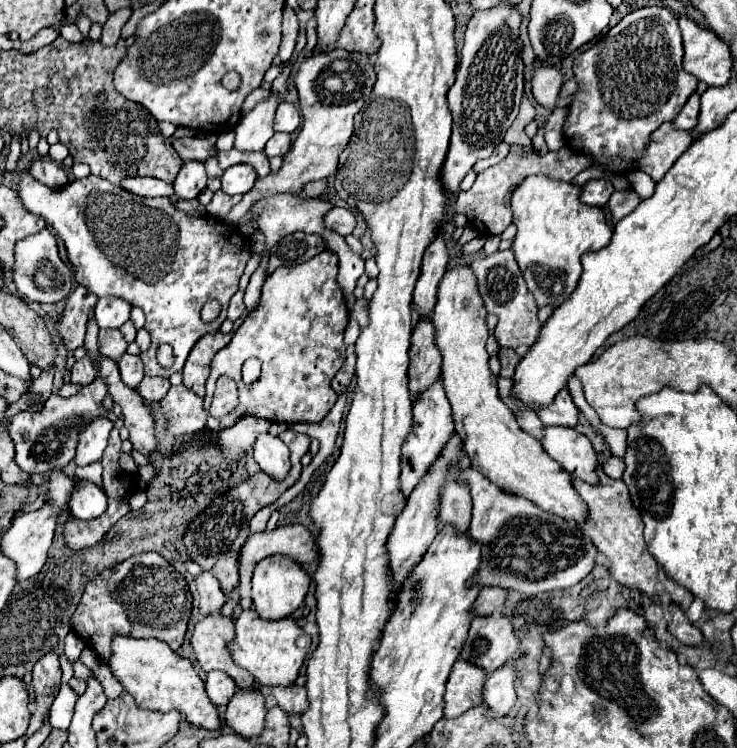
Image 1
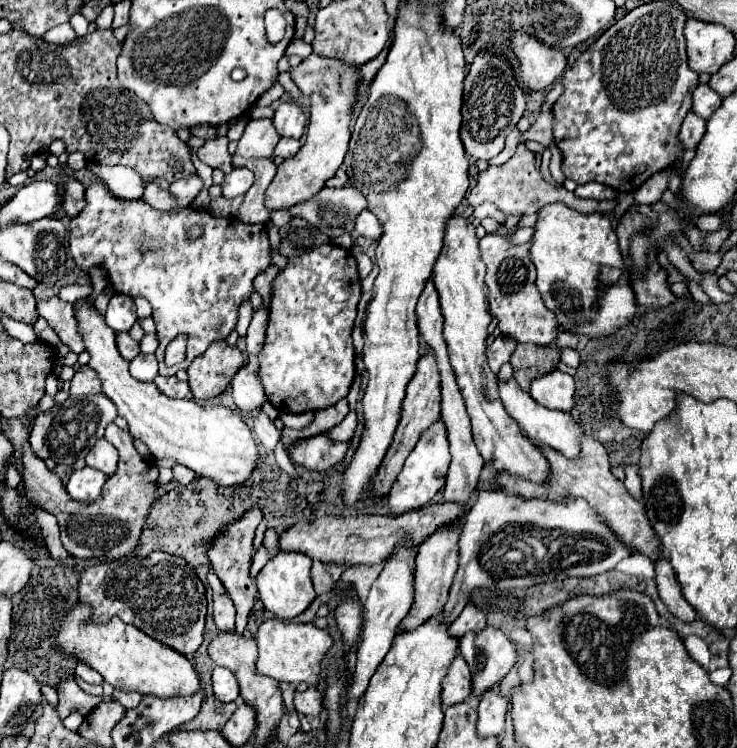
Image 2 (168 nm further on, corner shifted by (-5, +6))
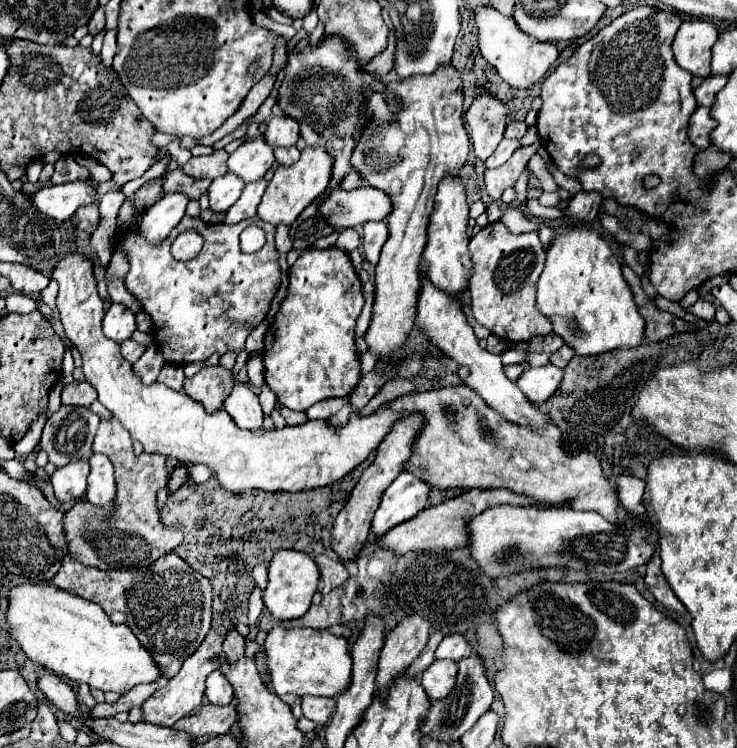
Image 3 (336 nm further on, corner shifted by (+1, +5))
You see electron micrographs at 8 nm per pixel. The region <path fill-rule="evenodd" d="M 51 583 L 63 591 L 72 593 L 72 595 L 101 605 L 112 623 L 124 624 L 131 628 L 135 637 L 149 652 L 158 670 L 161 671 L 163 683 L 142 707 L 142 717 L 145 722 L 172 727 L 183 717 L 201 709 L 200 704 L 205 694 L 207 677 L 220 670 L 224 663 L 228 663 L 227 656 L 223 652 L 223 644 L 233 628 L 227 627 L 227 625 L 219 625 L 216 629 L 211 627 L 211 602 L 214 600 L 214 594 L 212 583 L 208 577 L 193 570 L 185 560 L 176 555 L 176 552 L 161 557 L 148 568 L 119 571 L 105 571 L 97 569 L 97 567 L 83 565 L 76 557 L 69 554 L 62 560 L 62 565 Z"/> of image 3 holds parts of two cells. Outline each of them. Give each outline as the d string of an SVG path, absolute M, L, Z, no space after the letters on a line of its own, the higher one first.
M176 552L161 557L148 568L119 571L105 571L97 569L97 567L83 565L76 557L69 554L62 560L62 565L51 583L72 595L94 601L95 604L101 605L112 623L124 624L131 628L135 637L153 658L158 670L161 671L161 681L170 680L179 673L183 662L195 653L212 628L211 602L214 600L212 583L208 577L193 570L185 560L176 555Z
M219 625L216 629L211 628L199 648L195 650L195 653L183 662L179 673L170 680L163 681L160 689L153 693L149 700L145 701L142 707L142 717L145 722L172 727L174 723L177 723L183 717L201 709L200 704L205 694L207 677L211 673L220 670L224 663L228 663L227 656L223 652L223 644L232 628L227 627L227 625Z

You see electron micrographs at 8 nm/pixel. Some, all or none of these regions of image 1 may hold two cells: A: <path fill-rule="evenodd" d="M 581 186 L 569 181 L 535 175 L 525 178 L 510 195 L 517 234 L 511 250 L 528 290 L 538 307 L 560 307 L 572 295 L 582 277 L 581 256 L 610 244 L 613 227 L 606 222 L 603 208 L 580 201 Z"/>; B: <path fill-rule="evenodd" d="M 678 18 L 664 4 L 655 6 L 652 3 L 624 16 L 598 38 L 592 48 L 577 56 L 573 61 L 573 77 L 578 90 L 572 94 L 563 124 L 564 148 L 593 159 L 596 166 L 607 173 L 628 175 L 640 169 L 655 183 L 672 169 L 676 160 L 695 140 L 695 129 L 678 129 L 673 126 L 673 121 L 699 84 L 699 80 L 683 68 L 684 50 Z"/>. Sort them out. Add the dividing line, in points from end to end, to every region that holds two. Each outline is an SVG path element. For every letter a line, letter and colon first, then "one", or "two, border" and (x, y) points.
A: one
B: two, border (672, 123), (670, 121), (662, 123), (650, 135), (648, 145), (638, 161), (639, 168)

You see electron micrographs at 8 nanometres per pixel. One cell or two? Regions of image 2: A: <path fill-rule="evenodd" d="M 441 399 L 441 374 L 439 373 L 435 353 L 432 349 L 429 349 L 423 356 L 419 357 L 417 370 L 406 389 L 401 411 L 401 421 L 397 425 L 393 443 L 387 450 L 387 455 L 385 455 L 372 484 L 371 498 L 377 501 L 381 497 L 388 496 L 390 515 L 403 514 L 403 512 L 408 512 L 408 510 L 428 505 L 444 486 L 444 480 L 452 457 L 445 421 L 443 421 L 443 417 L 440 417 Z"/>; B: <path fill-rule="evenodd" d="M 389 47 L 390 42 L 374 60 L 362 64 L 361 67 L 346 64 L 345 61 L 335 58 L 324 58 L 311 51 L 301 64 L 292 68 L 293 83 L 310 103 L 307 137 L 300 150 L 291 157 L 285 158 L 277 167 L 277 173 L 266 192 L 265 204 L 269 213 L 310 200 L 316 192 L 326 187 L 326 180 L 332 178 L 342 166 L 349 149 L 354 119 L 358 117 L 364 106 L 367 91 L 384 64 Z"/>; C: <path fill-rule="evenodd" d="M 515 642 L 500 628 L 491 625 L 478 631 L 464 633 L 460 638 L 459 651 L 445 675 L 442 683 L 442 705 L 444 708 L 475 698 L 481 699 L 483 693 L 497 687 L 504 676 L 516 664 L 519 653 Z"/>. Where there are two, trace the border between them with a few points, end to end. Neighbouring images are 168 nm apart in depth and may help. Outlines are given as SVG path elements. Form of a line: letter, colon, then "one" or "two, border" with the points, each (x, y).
A: two, border (440, 417), (420, 434), (404, 459), (387, 495)
B: two, border (360, 67), (359, 71), (362, 81), (359, 85), (359, 95), (353, 110), (354, 118)
C: two, border (460, 654), (470, 672), (471, 694), (473, 697)

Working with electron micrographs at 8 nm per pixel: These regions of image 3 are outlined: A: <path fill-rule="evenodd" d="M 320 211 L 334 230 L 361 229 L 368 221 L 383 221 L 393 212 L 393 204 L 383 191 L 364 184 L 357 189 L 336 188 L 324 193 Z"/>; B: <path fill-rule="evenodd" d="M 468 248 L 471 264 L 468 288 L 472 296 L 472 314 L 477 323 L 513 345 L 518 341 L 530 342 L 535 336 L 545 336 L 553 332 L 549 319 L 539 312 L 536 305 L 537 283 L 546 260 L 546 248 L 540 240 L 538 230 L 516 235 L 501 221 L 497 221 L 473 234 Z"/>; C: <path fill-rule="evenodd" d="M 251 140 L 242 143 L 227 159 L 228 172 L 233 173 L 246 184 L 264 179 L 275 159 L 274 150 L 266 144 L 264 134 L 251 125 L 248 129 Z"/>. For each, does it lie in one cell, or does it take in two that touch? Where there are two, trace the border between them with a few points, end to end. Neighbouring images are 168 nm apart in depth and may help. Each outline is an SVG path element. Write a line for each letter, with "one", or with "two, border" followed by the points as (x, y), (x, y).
A: one
B: one
C: one

